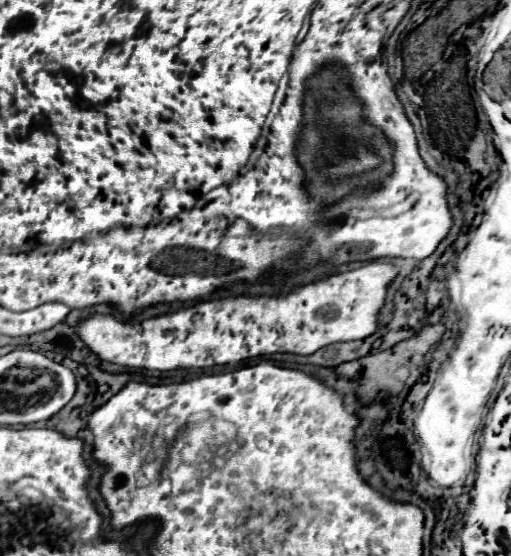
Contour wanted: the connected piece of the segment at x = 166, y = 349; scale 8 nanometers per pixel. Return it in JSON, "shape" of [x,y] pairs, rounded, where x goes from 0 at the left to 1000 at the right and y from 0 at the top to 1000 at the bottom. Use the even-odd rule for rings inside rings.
{"shape":[[[744,468],[712,471],[699,486],[671,489],[663,496],[648,496],[593,518],[566,525],[562,532],[507,532],[507,536],[440,536],[440,540],[409,540],[389,543],[370,554],[354,554],[342,565],[323,565],[315,572],[284,576],[284,579],[241,579],[229,568],[194,568],[182,565],[151,586],[151,601],[159,612],[198,644],[249,662],[288,662],[288,665],[403,664],[423,656],[462,658],[483,644],[511,642],[511,637],[538,633],[569,633],[581,638],[609,638],[624,626],[652,615],[683,615],[710,612],[742,594],[738,561],[750,550],[757,511],[773,500],[773,482]]]}

